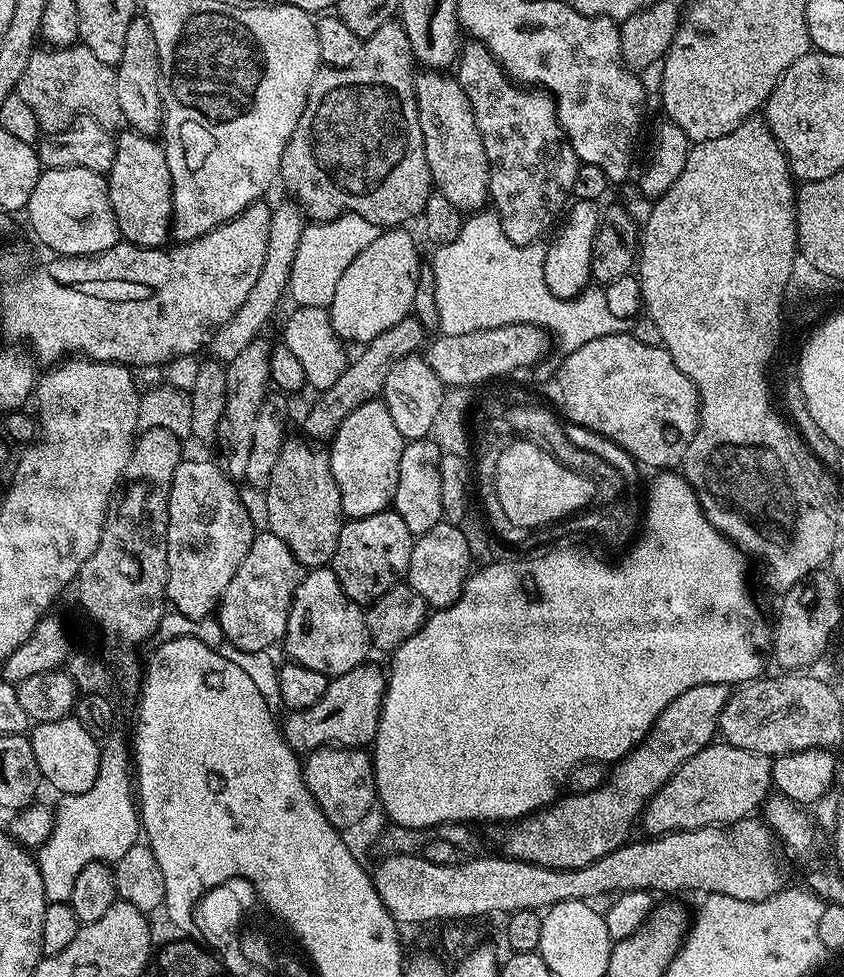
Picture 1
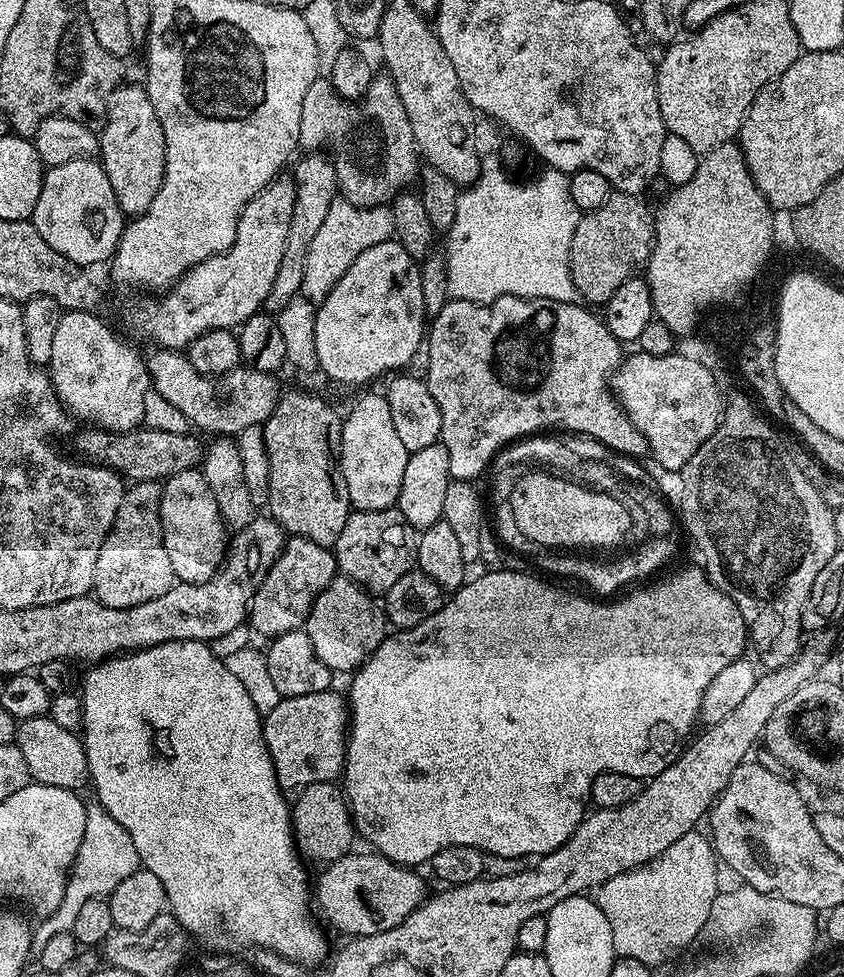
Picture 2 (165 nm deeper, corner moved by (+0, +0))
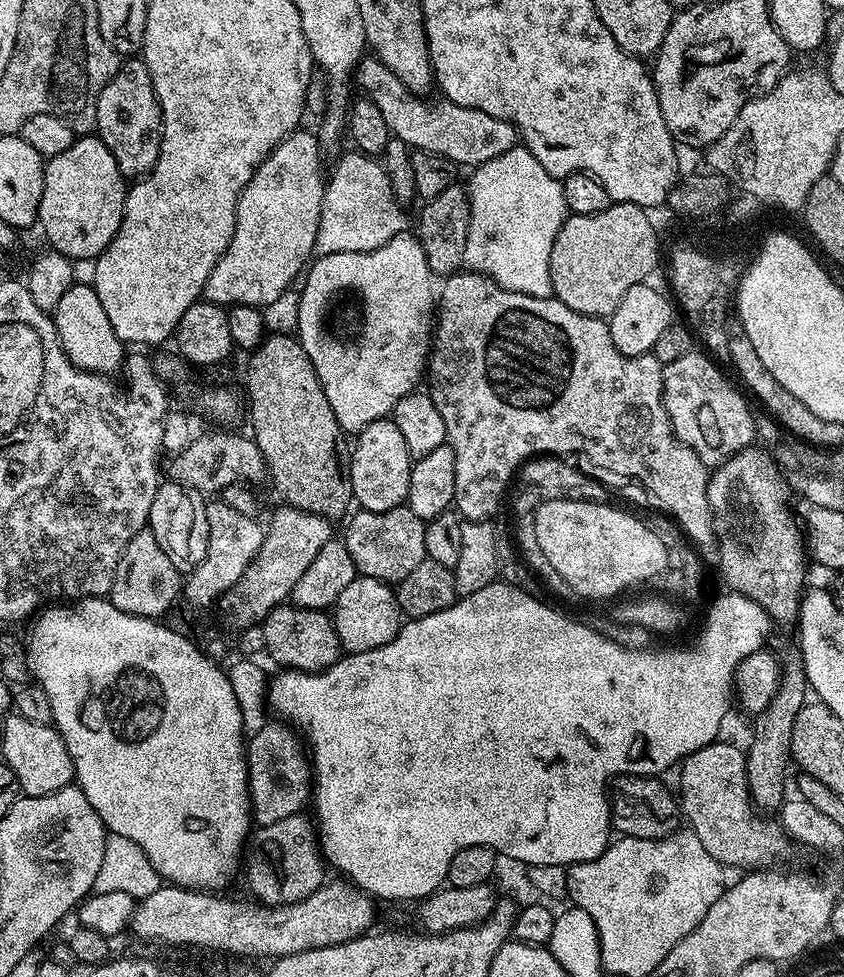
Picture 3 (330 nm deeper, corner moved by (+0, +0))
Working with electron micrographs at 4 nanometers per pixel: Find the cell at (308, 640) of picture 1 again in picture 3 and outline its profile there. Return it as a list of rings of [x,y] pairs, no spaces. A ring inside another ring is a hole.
[[[357,575],[342,594],[338,594],[336,603],[330,612],[332,625],[340,639],[341,649],[345,653],[365,652],[378,646],[386,646],[400,632],[402,613],[393,585],[383,584],[378,578]]]

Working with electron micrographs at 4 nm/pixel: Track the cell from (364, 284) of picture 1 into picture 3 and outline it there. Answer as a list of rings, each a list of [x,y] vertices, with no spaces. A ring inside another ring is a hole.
[[[405,230],[402,234],[390,238],[390,242],[386,242],[386,246],[378,246],[378,250],[330,254],[329,256],[320,256],[313,259],[303,280],[304,288],[299,289],[298,326],[295,335],[299,339],[302,350],[306,350],[310,362],[314,362],[318,382],[322,382],[326,402],[330,402],[330,410],[334,410],[334,418],[338,420],[338,426],[345,434],[358,434],[363,428],[370,426],[370,422],[391,417],[397,402],[403,396],[408,396],[417,391],[419,384],[416,383],[419,380],[421,383],[422,377],[425,375],[434,335],[434,288],[432,292],[434,277],[432,271],[428,268],[426,254],[422,250],[419,239],[411,231]]]

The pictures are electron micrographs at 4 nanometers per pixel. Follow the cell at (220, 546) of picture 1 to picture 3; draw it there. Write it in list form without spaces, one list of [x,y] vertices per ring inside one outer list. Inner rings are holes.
[[[175,482],[161,483],[154,494],[154,506],[150,506],[147,527],[152,529],[158,546],[166,550],[166,558],[174,562],[181,574],[193,572],[206,558],[208,545],[208,523],[206,522],[206,500],[199,492]]]

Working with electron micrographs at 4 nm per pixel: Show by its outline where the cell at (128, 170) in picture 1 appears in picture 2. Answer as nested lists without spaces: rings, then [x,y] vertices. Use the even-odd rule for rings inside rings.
[[[121,83],[120,87],[114,90],[108,103],[108,115],[98,132],[98,160],[106,170],[106,178],[110,178],[114,198],[118,198],[118,206],[124,211],[125,217],[139,218],[146,210],[150,210],[150,202],[154,202],[164,181],[166,142],[162,134],[162,122],[158,122],[158,114],[154,114],[154,102],[150,102],[147,87],[140,85],[139,88],[136,84],[128,83]]]

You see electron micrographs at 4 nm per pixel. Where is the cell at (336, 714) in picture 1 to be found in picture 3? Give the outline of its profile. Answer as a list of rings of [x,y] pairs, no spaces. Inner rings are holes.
[[[265,722],[258,734],[248,736],[246,740],[248,797],[252,803],[253,821],[262,828],[270,826],[270,822],[282,822],[282,818],[303,813],[304,804],[306,808],[312,799],[314,787],[310,756],[305,745],[304,748],[300,745],[297,729],[284,722],[276,723],[280,724]]]

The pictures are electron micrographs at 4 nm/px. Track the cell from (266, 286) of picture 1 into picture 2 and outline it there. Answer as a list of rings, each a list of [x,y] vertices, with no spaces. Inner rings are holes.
[[[304,154],[298,160],[295,161],[296,197],[294,214],[290,214],[290,234],[286,234],[286,250],[282,250],[282,262],[278,266],[278,275],[274,277],[274,286],[270,286],[270,294],[264,299],[264,308],[272,314],[280,312],[286,302],[300,295],[302,278],[306,275],[306,253],[310,250],[310,241],[318,235],[318,229],[322,227],[322,221],[330,210],[330,202],[338,199],[336,166],[327,155]]]

